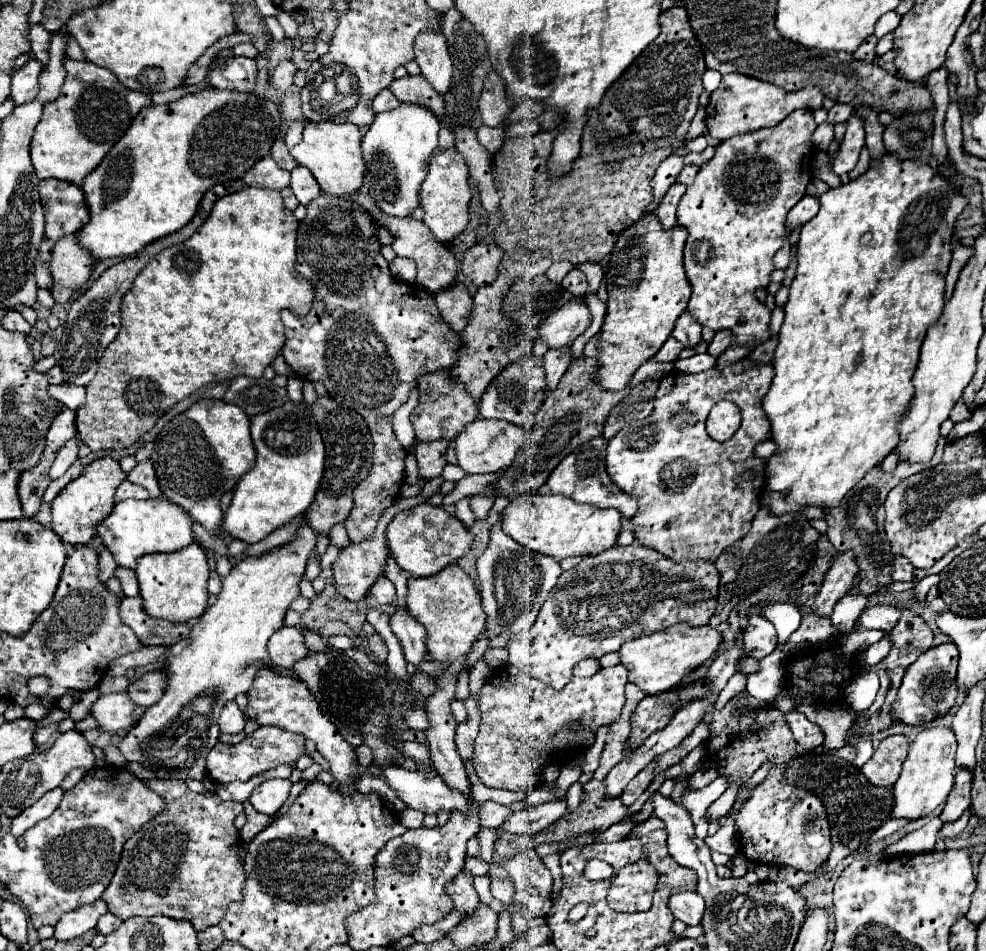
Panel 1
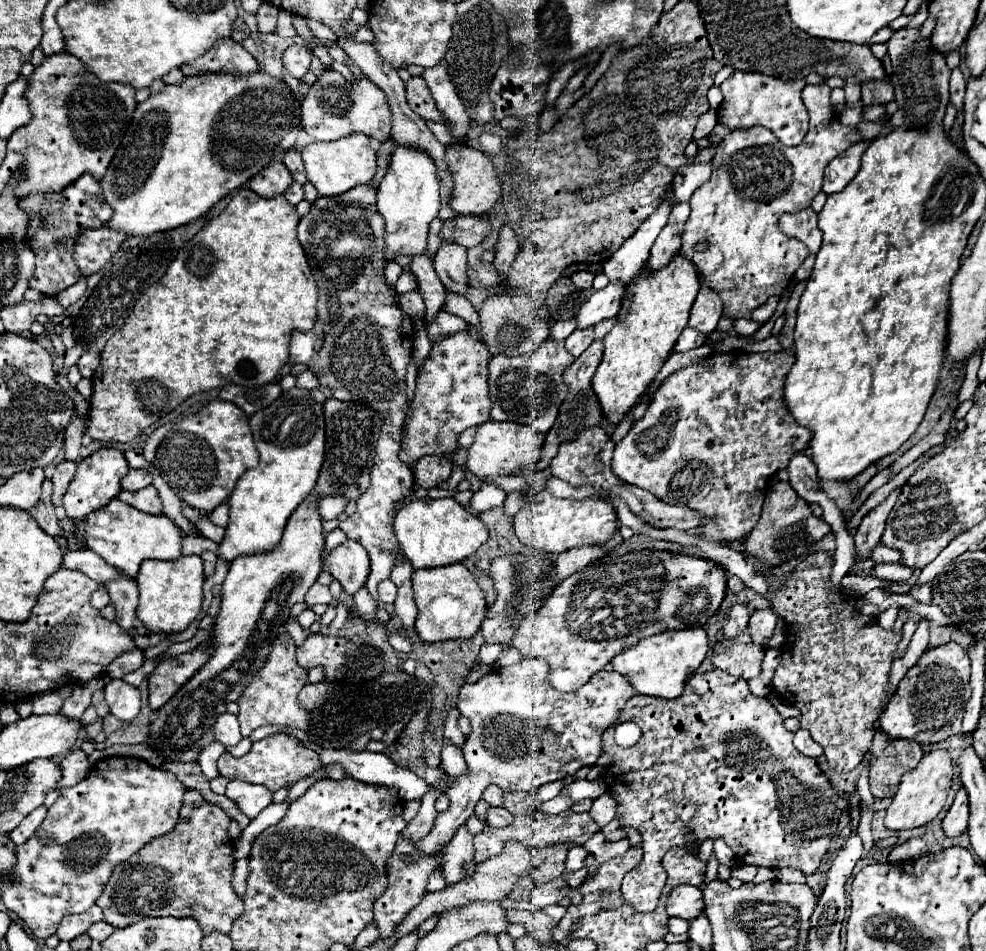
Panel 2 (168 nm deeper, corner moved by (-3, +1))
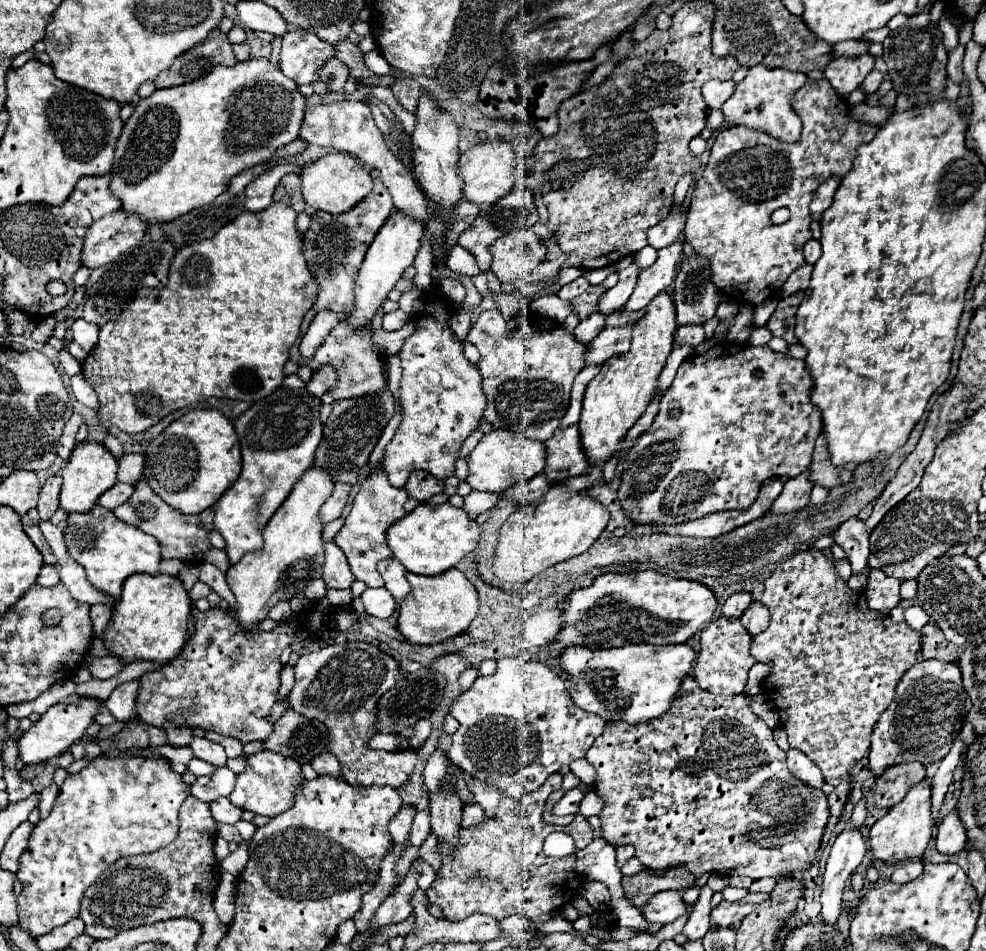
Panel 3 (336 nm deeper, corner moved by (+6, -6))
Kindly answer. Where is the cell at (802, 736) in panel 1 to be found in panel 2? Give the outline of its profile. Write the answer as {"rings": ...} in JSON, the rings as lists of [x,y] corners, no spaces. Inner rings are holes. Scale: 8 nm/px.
{"rings":[[[799,728],[799,730],[795,732],[793,744],[795,744],[795,748],[797,748],[801,754],[811,756],[811,758],[819,758],[819,756],[823,754],[823,748],[821,748],[821,746],[811,738],[811,734],[805,732],[803,728]]]}

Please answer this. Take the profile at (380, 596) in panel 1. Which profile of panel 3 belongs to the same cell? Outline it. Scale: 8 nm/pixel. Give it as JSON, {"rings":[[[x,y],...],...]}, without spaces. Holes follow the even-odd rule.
{"rings":[[[366,589],[362,593],[366,613],[378,619],[390,619],[396,611],[396,601],[388,589]]]}

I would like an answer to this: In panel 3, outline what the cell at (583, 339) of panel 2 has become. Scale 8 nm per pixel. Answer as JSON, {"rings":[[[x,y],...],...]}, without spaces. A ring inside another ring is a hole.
{"rings":[[[598,313],[582,319],[582,321],[578,323],[578,327],[574,329],[576,339],[578,339],[580,343],[588,345],[588,343],[594,339],[594,335],[598,335],[598,331],[604,329],[604,321],[606,321],[606,317],[604,317],[604,315],[598,315]]]}

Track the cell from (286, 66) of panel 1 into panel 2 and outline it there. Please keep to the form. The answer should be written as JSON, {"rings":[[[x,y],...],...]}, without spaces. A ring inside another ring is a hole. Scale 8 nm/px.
{"rings":[[[289,46],[283,56],[281,56],[281,62],[283,62],[283,68],[295,76],[295,78],[303,78],[309,70],[309,64],[311,64],[311,52],[307,48],[301,48],[301,46]]]}

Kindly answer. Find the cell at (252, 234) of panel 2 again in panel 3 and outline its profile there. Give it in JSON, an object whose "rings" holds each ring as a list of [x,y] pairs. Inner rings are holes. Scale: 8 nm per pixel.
{"rings":[[[272,203],[268,209],[264,209],[260,213],[244,211],[232,223],[222,227],[212,239],[190,243],[188,247],[180,249],[176,253],[176,257],[172,259],[166,287],[162,287],[162,289],[146,289],[146,287],[138,289],[134,301],[122,311],[122,315],[100,327],[98,343],[94,345],[94,349],[90,351],[90,355],[82,363],[82,375],[96,389],[96,393],[102,401],[102,407],[98,409],[100,419],[108,417],[114,427],[118,427],[120,431],[126,431],[126,433],[142,433],[148,427],[152,427],[154,423],[158,423],[162,417],[166,417],[168,413],[182,409],[182,407],[188,407],[200,399],[226,397],[226,399],[236,399],[236,401],[260,401],[282,385],[282,379],[286,377],[284,375],[284,363],[290,359],[288,351],[294,345],[294,341],[298,339],[302,317],[314,305],[314,299],[320,291],[316,279],[310,275],[310,271],[306,267],[304,255],[302,255],[302,235],[296,231],[296,217],[298,217],[298,213],[290,205],[284,205],[284,203]]]}

